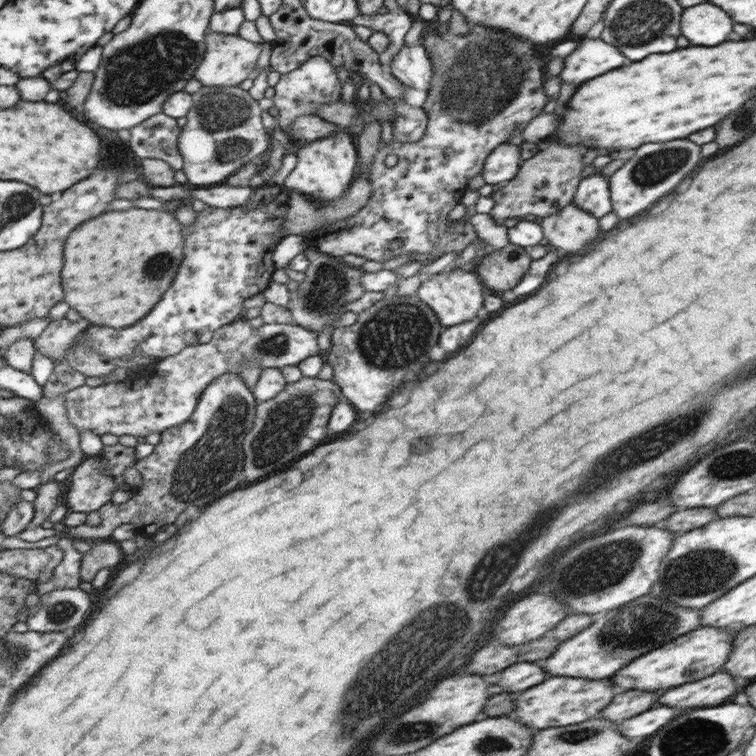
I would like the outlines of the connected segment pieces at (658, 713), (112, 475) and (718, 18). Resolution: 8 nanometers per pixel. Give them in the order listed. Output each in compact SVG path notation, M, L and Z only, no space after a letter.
M654 706L646 712L641 712L623 722L619 726L623 726L623 730L627 730L627 738L647 738L651 734L655 734L669 720L673 720L681 713L687 710L679 708L671 708L667 706Z
M118 442L114 446L104 448L101 455L85 457L71 474L71 488L67 494L67 508L70 512L95 512L102 506L111 503L113 491L124 488L124 472L127 467L134 466L134 448L126 448Z
M703 2L696 6L689 6L682 14L682 35L693 46L715 46L727 40L731 32L731 18L719 10L717 6Z

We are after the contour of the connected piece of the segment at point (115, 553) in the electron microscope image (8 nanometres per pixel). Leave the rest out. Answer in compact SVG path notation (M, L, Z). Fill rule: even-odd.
M112 540L92 543L91 549L84 554L81 578L93 582L101 568L111 568L121 560L121 549Z

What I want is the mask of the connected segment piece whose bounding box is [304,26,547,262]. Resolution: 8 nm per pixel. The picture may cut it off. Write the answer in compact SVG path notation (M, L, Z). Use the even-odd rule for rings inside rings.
M471 26L465 36L453 36L451 32L438 35L436 31L427 32L423 36L423 46L429 54L434 77L431 80L427 94L422 104L422 110L429 118L424 135L417 142L382 143L379 153L373 156L372 166L369 166L369 183L371 196L367 202L351 216L337 219L336 222L322 225L313 232L304 235L305 244L326 255L342 257L345 254L355 254L367 260L384 262L396 256L408 255L409 252L429 254L426 260L435 260L437 256L452 251L459 254L476 237L468 220L449 222L447 212L459 202L463 186L471 176L475 176L485 164L487 154L495 146L503 144L511 131L523 130L527 122L541 113L545 103L543 92L543 54L539 50L515 42L513 38L491 32L487 28ZM386 154L395 154L397 162L393 167L386 167L383 159ZM401 240L397 248L387 249L389 242Z

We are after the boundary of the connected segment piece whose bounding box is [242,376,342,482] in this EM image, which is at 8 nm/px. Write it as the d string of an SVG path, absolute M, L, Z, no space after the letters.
M302 376L295 382L286 383L283 390L273 398L260 401L254 426L243 438L243 480L253 482L265 478L267 474L285 470L293 460L301 458L303 452L319 446L321 440L329 434L326 427L331 410L341 400L341 391L332 380Z

